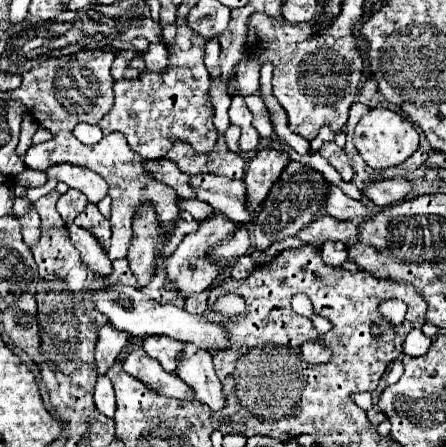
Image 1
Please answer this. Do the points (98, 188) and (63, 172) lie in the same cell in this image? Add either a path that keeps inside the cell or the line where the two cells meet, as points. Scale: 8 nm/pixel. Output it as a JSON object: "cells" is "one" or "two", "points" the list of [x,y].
{"cells":"one","points":[[81,180]]}

